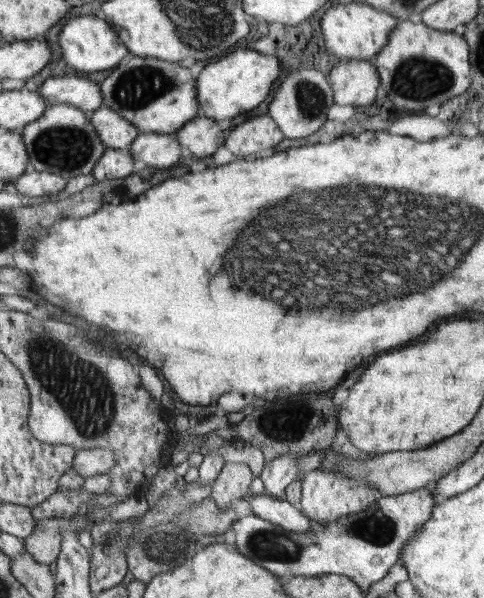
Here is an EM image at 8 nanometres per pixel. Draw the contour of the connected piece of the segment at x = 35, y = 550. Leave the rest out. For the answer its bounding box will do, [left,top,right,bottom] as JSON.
[24,509,91,565]

